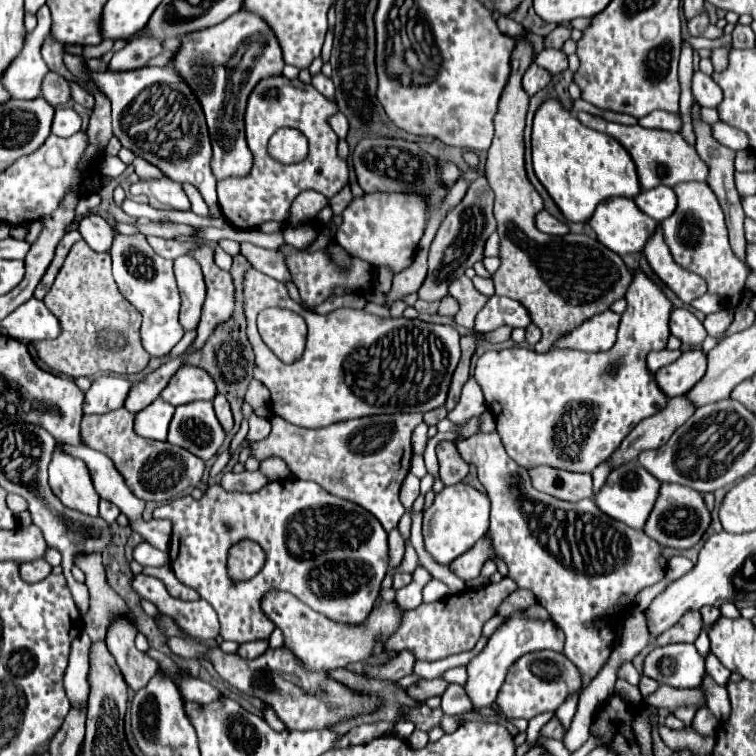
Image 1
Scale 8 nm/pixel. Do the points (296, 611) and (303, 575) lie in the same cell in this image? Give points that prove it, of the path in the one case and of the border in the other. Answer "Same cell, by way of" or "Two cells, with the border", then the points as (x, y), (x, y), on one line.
Two cells, with the border (272, 591), (289, 592), (296, 598), (299, 598), (306, 606), (320, 614), (324, 614), (324, 616)

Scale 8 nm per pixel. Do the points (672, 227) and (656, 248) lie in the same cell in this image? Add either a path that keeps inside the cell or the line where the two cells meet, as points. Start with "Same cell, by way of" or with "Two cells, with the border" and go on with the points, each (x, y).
Two cells, with the border (659, 227), (662, 229), (663, 237), (667, 247), (670, 249), (674, 262), (677, 262), (678, 266), (689, 271)

